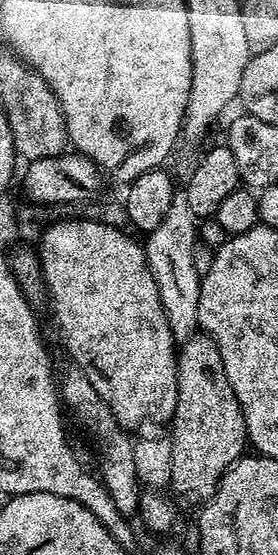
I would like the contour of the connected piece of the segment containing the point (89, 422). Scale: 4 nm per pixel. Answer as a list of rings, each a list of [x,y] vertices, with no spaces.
[[[71,366],[59,382],[59,393],[62,403],[71,412],[76,424],[81,426],[89,435],[93,436],[99,450],[99,479],[106,487],[107,493],[113,500],[114,506],[125,517],[131,518],[138,513],[139,499],[143,490],[137,478],[136,462],[133,457],[134,443],[130,435],[120,427],[113,418],[104,400],[93,389],[89,378],[77,366]]]

